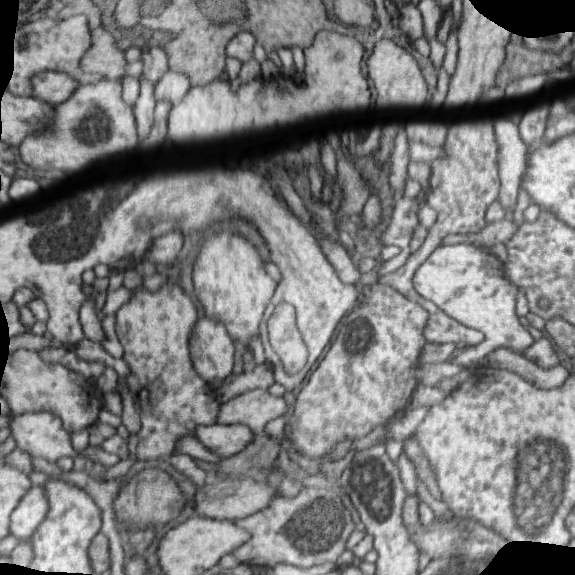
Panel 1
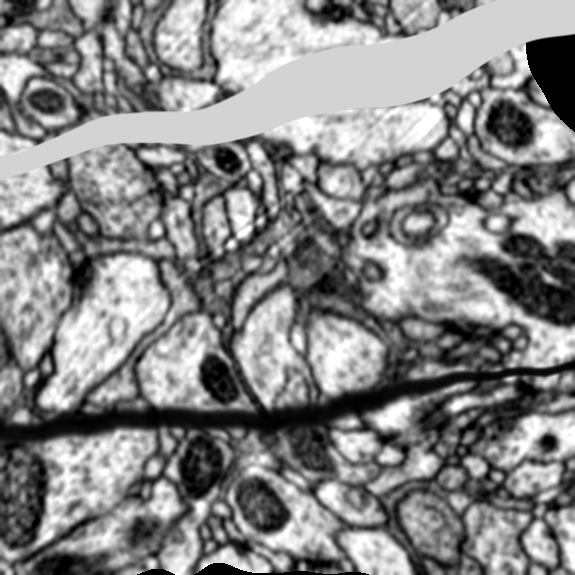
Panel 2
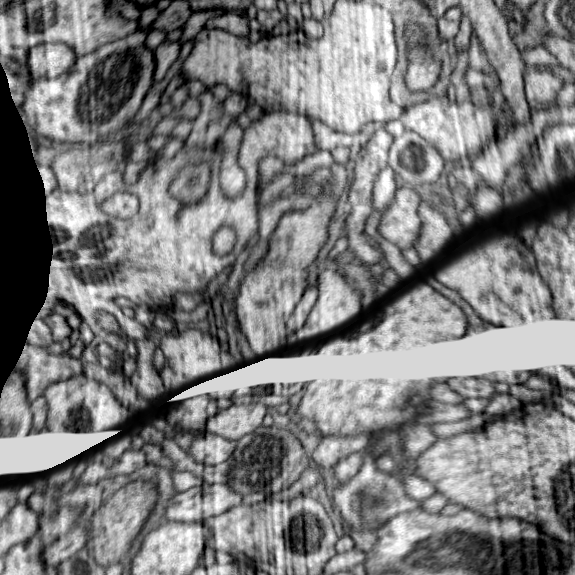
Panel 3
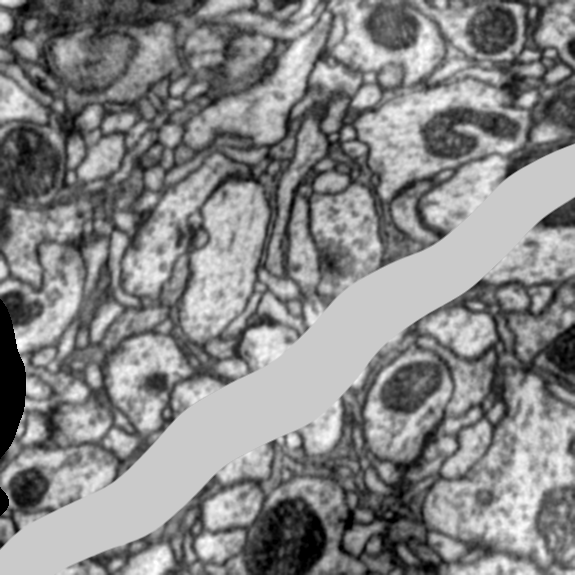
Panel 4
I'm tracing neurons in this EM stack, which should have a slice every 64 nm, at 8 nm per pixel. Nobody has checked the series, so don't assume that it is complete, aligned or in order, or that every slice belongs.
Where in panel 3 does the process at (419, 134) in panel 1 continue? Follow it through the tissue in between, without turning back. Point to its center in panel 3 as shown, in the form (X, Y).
(467, 176)

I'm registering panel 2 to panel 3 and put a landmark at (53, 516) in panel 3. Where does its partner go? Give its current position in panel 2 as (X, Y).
(511, 527)

